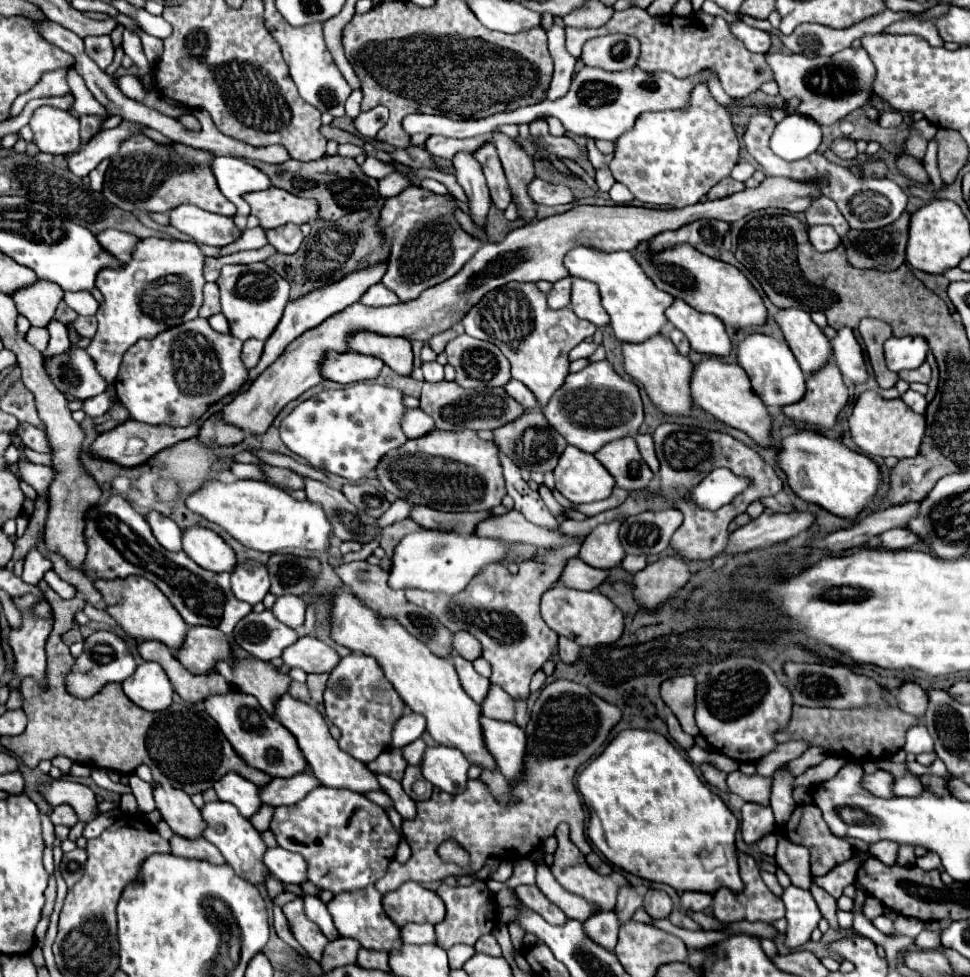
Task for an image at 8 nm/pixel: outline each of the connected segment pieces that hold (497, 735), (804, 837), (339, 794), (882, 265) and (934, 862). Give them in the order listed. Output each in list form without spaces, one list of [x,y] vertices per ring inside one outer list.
[[[481,716],[483,742],[489,754],[493,756],[499,772],[507,780],[515,780],[523,772],[525,756],[525,732],[515,722],[491,720]]]
[[[815,804],[797,806],[783,832],[789,840],[805,846],[811,852],[813,876],[825,876],[831,868],[847,862],[853,856],[853,846],[829,832],[821,810]]]
[[[327,786],[315,788],[313,792],[309,792],[309,796],[293,806],[279,806],[271,820],[271,830],[281,848],[297,852],[309,862],[309,882],[321,886],[323,890],[331,890],[333,894],[375,884],[387,872],[387,866],[401,840],[401,834],[393,828],[389,816],[381,806],[373,804],[359,792]]]
[[[903,212],[899,220],[893,224],[879,228],[879,230],[849,230],[843,238],[841,244],[845,246],[847,260],[855,268],[867,268],[867,270],[885,270],[891,272],[905,264],[905,248],[907,248],[907,238],[909,238],[909,220],[911,212]]]
[[[925,854],[915,860],[915,866],[919,866],[921,870],[935,870],[941,866],[941,860],[935,854]]]

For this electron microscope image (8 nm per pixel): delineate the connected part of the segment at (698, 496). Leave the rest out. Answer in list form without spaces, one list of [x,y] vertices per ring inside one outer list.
[[[717,468],[701,484],[697,484],[687,494],[687,498],[701,508],[719,510],[721,506],[729,504],[745,488],[747,488],[745,478],[733,476],[733,472],[729,472],[727,468]]]

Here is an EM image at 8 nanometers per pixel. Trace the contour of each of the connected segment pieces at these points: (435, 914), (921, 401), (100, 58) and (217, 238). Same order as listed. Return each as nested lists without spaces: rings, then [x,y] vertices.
[[[405,882],[397,890],[387,892],[383,896],[383,908],[397,926],[409,922],[439,924],[445,918],[443,900],[417,882]]]
[[[909,390],[909,392],[905,392],[905,394],[901,396],[901,400],[903,400],[903,402],[905,402],[913,412],[917,412],[917,414],[925,414],[927,402],[925,402],[925,396],[921,396],[919,392]]]
[[[87,36],[85,50],[87,50],[87,56],[93,62],[97,62],[101,70],[105,70],[113,62],[113,46],[109,36]]]
[[[183,204],[181,208],[175,208],[175,212],[169,212],[169,218],[171,218],[171,226],[193,236],[201,244],[221,248],[233,244],[241,236],[241,230],[235,226],[233,218],[217,216],[197,206]]]

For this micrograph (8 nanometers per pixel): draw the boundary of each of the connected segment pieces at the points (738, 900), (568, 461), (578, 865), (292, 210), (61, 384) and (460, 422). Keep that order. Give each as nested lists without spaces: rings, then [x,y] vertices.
[[[739,854],[739,870],[741,870],[741,878],[743,878],[743,884],[745,884],[745,890],[741,894],[733,894],[729,890],[719,890],[715,896],[713,896],[713,912],[715,912],[715,918],[721,920],[721,922],[741,922],[741,920],[747,920],[747,922],[775,922],[779,918],[785,916],[785,906],[783,906],[783,900],[777,898],[767,886],[765,882],[761,880],[761,874],[759,874],[759,868],[757,868],[757,862],[747,856],[747,854]]]
[[[567,446],[555,468],[557,490],[575,504],[605,500],[615,486],[613,476],[593,456],[579,448]]]
[[[561,822],[561,824],[557,826],[555,836],[557,836],[557,840],[559,840],[559,848],[557,848],[557,852],[555,852],[555,862],[553,862],[553,866],[551,866],[551,872],[553,872],[555,880],[557,880],[565,890],[569,890],[569,892],[573,892],[573,894],[577,894],[577,896],[583,896],[583,898],[587,898],[589,902],[595,902],[595,904],[601,908],[601,912],[613,910],[613,908],[615,908],[615,900],[617,900],[617,888],[621,888],[621,886],[625,886],[625,884],[629,884],[629,882],[627,882],[619,872],[615,872],[615,874],[611,874],[611,876],[601,876],[601,874],[597,874],[597,872],[585,862],[585,856],[579,852],[579,848],[571,842],[571,838],[569,838],[569,826],[567,826],[565,822]]]
[[[271,186],[265,192],[251,192],[245,196],[251,206],[251,214],[261,220],[261,226],[271,230],[285,224],[307,224],[319,218],[317,200],[293,196],[281,188]]]
[[[75,348],[71,352],[53,358],[47,364],[47,372],[57,390],[61,390],[69,398],[87,400],[105,392],[107,388],[105,380],[97,376],[93,360],[83,348]]]
[[[425,382],[421,394],[421,410],[431,414],[439,430],[495,430],[525,414],[525,406],[513,400],[503,388],[465,390],[457,382]]]

